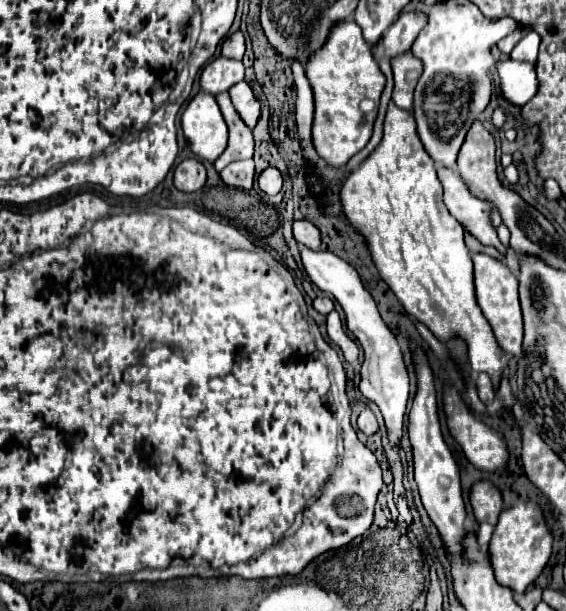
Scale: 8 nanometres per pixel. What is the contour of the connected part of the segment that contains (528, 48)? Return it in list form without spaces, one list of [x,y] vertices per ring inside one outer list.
[[[528,32],[512,50],[512,58],[514,60],[522,60],[522,62],[534,62],[536,54],[538,54],[538,46],[540,46],[540,36],[536,32]]]

